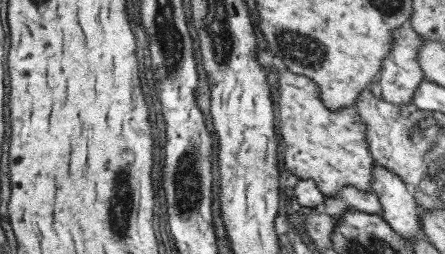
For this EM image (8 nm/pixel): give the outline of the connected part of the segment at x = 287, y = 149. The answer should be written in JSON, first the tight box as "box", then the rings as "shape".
{"box":[275,66,375,196],"shape":[[[282,66],[277,68],[276,75],[275,93],[279,95],[277,97],[277,119],[279,119],[277,133],[279,133],[281,147],[283,147],[283,151],[281,151],[283,167],[290,175],[295,175],[298,179],[313,180],[316,188],[324,196],[336,196],[336,193],[345,186],[372,193],[370,191],[372,182],[370,169],[375,163],[364,140],[365,125],[354,106],[333,111],[321,103],[317,86],[305,76],[291,73]]]}

